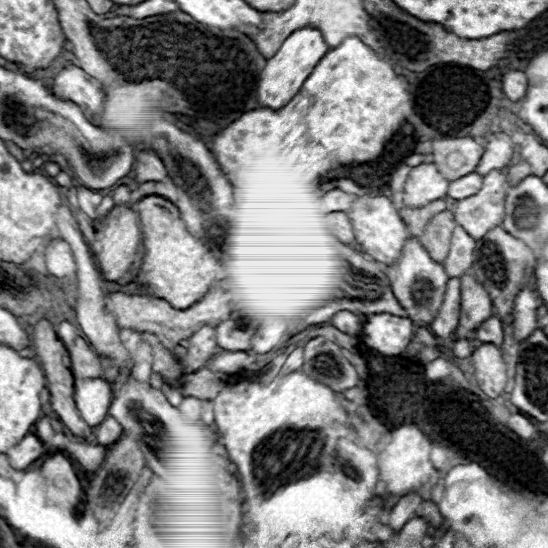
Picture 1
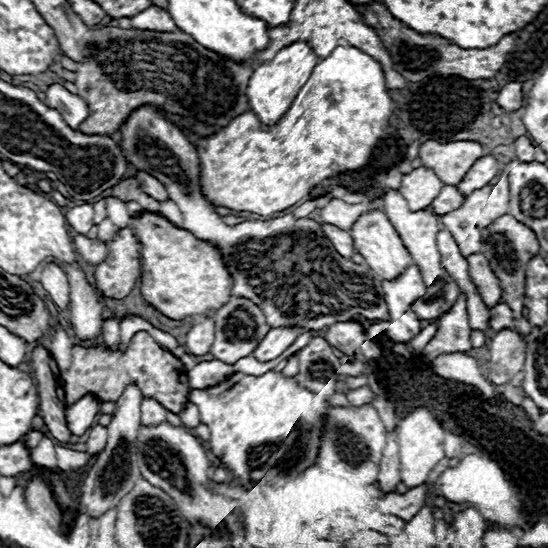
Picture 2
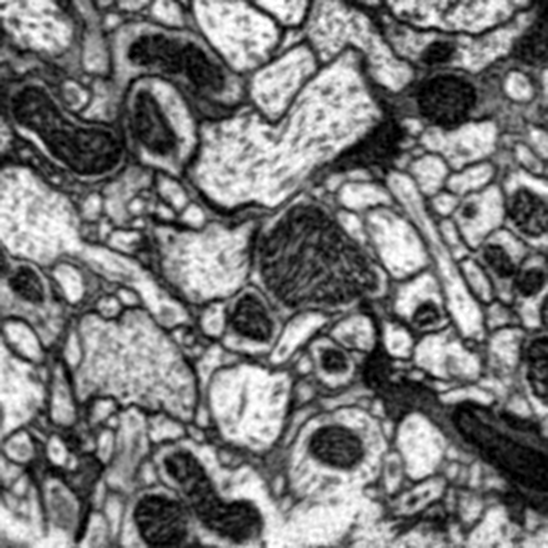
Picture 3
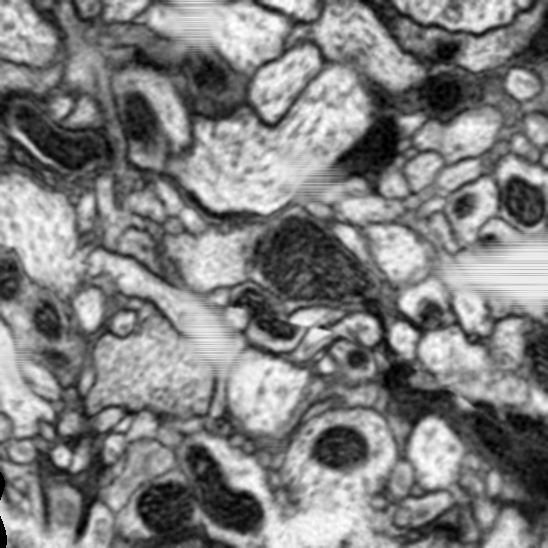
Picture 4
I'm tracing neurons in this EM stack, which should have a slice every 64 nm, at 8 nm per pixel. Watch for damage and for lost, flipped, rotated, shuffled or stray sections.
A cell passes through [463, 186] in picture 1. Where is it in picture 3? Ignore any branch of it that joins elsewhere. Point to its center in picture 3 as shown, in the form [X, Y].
[441, 205]

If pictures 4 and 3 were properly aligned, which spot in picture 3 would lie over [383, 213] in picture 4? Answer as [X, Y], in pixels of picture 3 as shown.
[390, 206]

